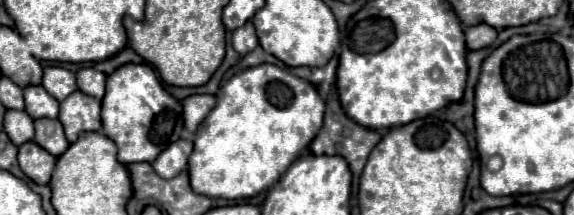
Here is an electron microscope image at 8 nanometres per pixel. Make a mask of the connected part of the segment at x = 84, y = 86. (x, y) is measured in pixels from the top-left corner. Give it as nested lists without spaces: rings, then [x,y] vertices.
[[[84,67],[76,73],[76,79],[78,79],[78,89],[82,93],[88,93],[96,99],[102,99],[104,97],[104,81],[106,81],[106,75],[92,69],[92,67]]]

